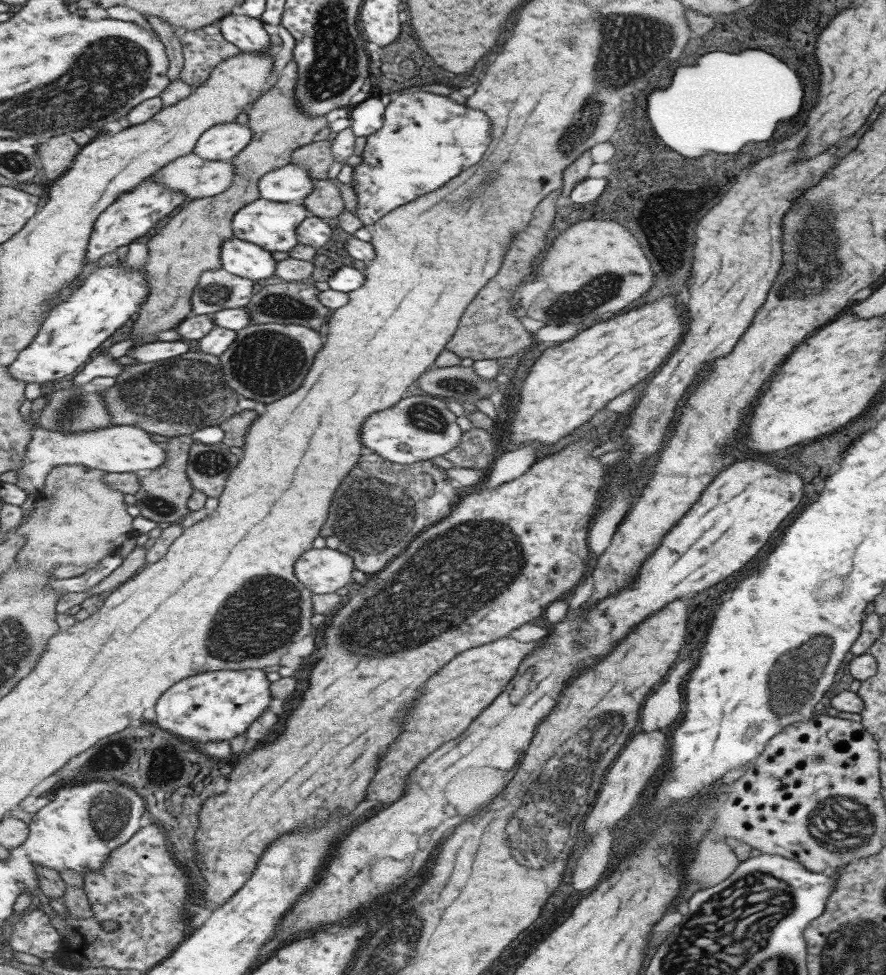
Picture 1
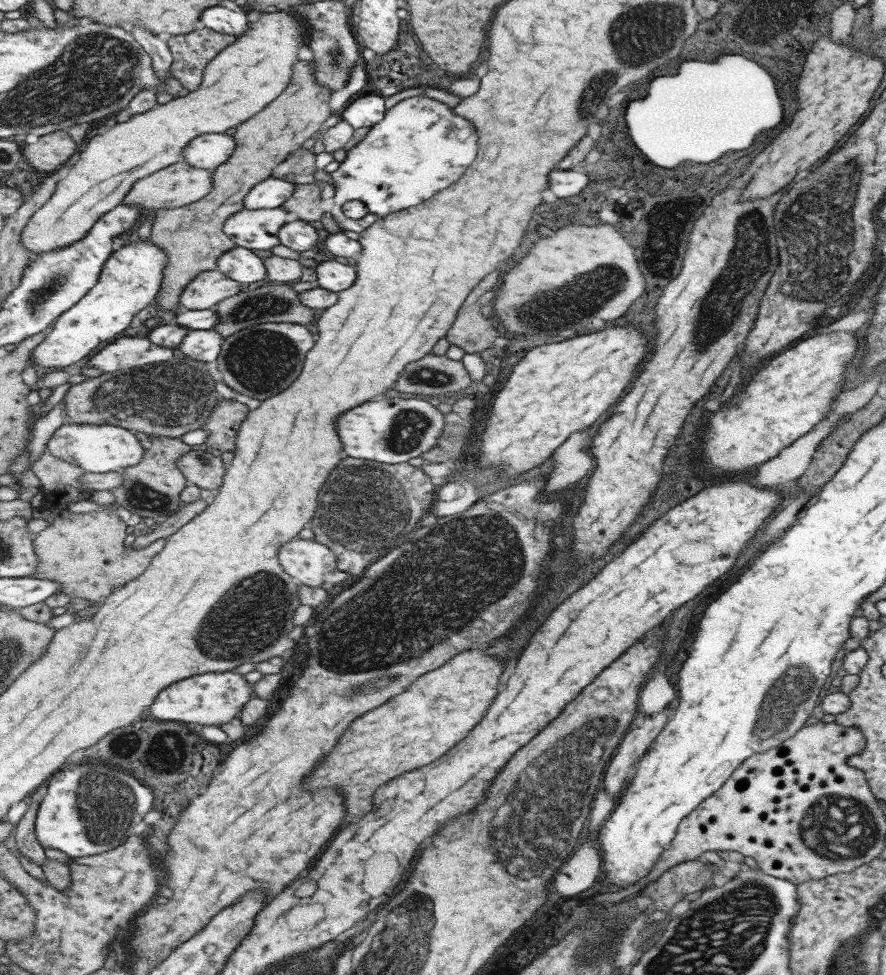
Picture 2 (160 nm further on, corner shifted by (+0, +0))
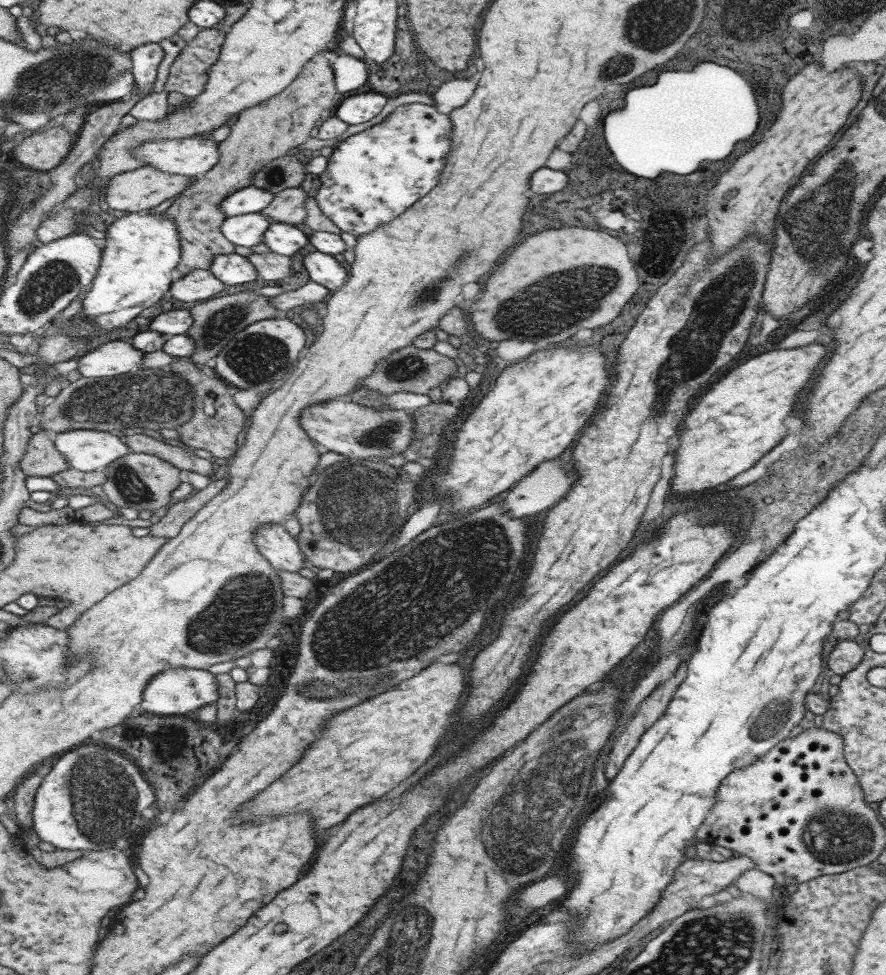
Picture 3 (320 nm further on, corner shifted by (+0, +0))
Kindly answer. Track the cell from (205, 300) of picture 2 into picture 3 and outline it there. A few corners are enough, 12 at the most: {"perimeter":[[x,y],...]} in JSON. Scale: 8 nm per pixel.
{"perimeter":[[207,269],[178,277],[175,299],[192,304],[211,300],[225,283]]}

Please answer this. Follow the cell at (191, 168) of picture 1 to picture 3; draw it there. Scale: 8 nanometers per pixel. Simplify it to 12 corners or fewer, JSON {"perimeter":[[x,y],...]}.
{"perimeter":[[147,165],[114,176],[112,210],[147,212],[197,177]]}

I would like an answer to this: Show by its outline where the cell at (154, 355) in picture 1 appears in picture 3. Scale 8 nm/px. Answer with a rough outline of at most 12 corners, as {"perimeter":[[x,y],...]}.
{"perimeter":[[109,341],[82,355],[87,378],[120,376],[140,368],[132,343]]}

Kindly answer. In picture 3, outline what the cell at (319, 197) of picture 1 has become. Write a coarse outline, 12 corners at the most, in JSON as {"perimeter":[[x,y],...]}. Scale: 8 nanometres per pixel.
{"perimeter":[[282,190],[260,214],[275,223],[303,226],[307,192]]}

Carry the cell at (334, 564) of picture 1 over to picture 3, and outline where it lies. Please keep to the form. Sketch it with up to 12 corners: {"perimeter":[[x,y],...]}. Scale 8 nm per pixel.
{"perimeter":[[282,524],[255,532],[255,545],[279,571],[309,566]]}

